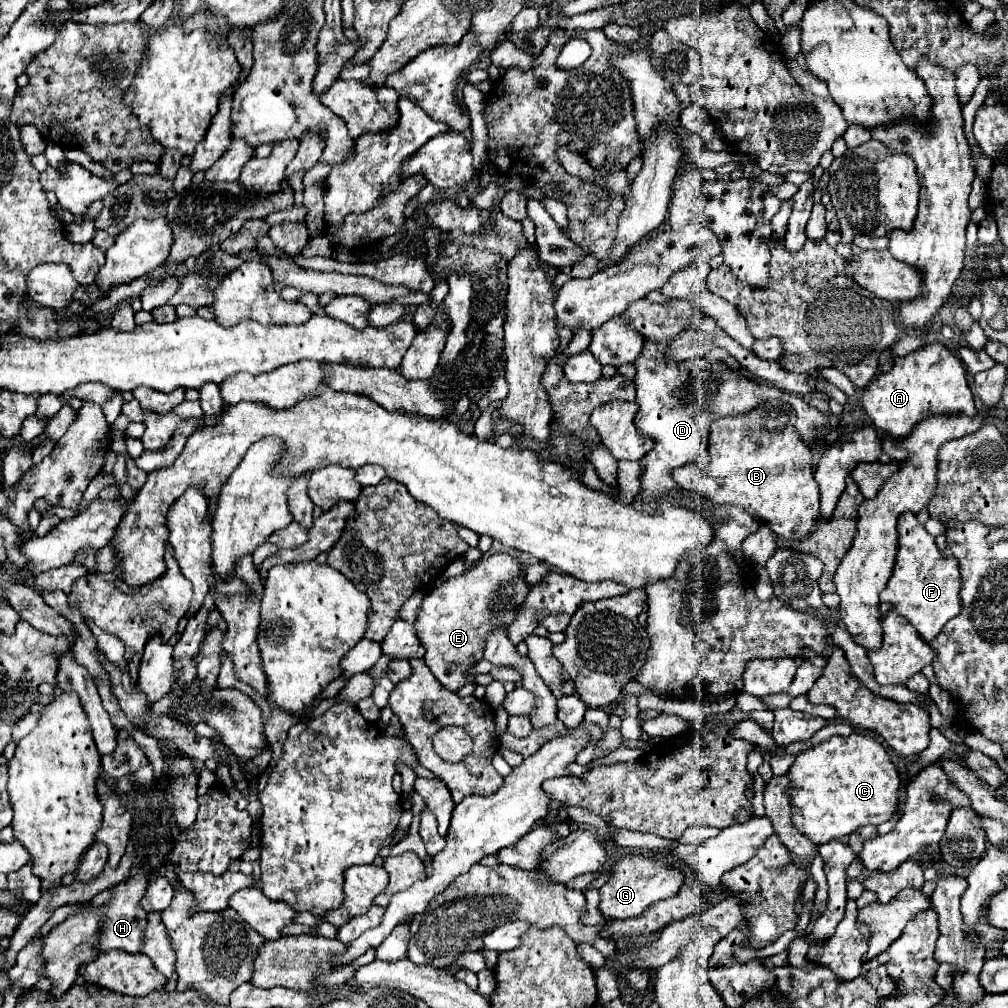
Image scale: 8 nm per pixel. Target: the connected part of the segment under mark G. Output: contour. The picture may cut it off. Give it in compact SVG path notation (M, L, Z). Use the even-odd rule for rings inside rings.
M630 855L620 859L612 867L610 881L600 889L600 913L604 919L630 919L642 915L652 903L674 897L682 887L684 875L676 865L666 865L666 861L656 861L648 855Z

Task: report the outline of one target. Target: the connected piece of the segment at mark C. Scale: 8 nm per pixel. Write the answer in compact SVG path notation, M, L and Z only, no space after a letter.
M852 733L850 737L830 737L798 753L788 777L792 823L816 845L848 837L862 825L880 825L892 819L898 807L900 775L884 745L868 735Z

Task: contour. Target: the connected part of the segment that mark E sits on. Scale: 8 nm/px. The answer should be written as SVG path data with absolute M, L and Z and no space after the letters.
M506 553L482 555L482 561L474 569L464 571L464 575L460 577L448 579L444 585L436 587L424 597L414 627L420 643L426 649L424 663L446 689L456 691L464 683L474 683L474 677L466 677L466 671L474 663L484 659L482 653L488 631L492 631L496 623L508 627L518 615L518 611L512 609L508 609L506 613L492 613L488 605L494 601L494 593L510 579L514 579L520 571L522 565Z

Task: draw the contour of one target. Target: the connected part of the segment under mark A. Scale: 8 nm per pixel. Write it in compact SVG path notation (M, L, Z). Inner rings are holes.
M940 343L926 345L906 357L896 357L894 367L864 389L862 405L874 421L874 427L896 439L910 435L920 419L924 421L930 415L976 415L974 397L966 381L966 369L962 361L958 361L954 353Z

